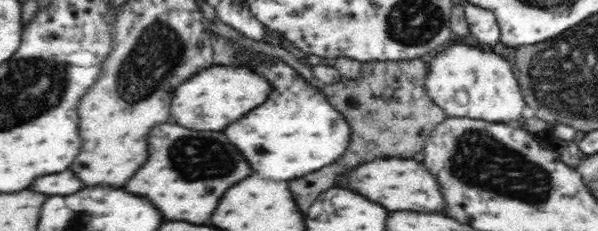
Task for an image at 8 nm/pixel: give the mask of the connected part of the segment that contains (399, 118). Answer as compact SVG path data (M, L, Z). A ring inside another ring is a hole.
M416 59L398 61L379 61L362 64L362 70L356 79L342 76L335 83L324 86L322 93L329 103L344 115L349 124L352 142L344 158L328 168L322 168L304 178L292 180L292 186L298 186L300 210L308 210L316 196L324 190L336 186L336 180L344 176L344 172L352 172L356 164L368 164L368 160L386 158L412 159L424 148L430 134L447 115L432 102L424 86L428 76L428 60Z

